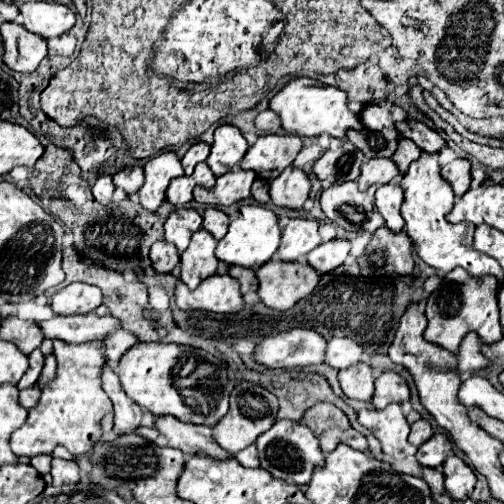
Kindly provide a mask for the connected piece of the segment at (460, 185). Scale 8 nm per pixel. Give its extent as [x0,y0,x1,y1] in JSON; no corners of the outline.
[442,158,470,196]

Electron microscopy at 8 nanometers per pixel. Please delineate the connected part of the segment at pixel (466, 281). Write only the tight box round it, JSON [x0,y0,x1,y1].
[424,268,502,354]

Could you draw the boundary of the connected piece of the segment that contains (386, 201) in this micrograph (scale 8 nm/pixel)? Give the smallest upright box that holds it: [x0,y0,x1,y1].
[376,184,404,232]

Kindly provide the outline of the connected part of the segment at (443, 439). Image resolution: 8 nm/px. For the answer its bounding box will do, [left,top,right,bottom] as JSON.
[416,434,452,468]

